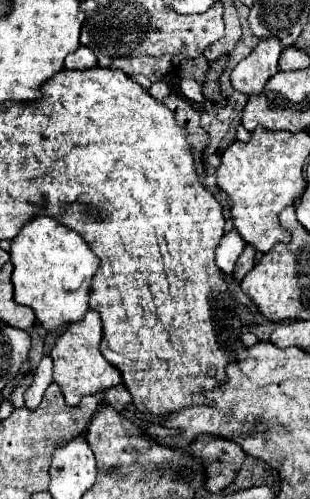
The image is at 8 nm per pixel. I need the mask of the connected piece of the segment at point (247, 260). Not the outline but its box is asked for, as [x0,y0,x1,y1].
[233,244,257,282]

